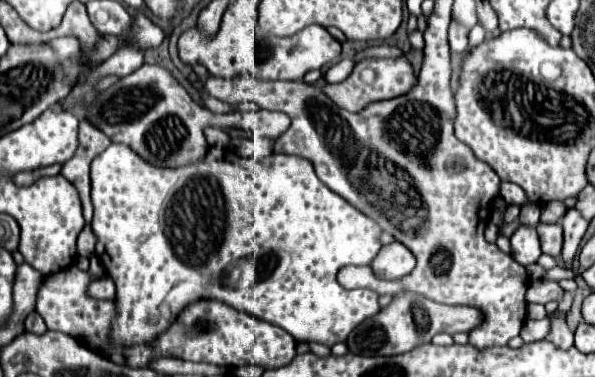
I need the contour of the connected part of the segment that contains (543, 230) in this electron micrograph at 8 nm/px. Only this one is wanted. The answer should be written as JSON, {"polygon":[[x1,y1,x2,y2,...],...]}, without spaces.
{"polygon":[[539,223,537,233,539,233,539,241,541,241,541,251,557,259,561,253,561,245,563,245,561,225,559,223,551,223,551,225]]}

